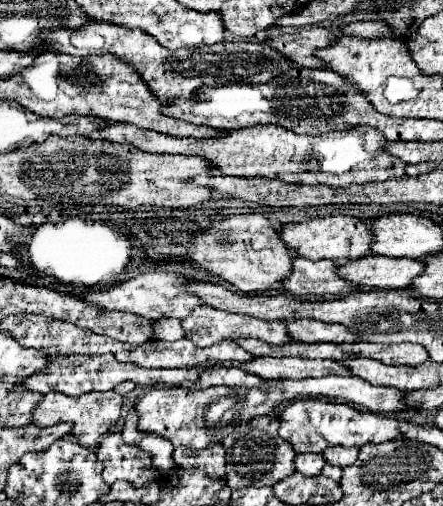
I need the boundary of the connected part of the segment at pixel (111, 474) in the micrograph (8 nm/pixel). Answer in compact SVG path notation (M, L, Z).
M120 433L104 435L104 439L100 441L98 459L104 463L102 477L108 485L124 479L134 487L142 487L164 477L152 465L152 455L136 445L126 445Z

